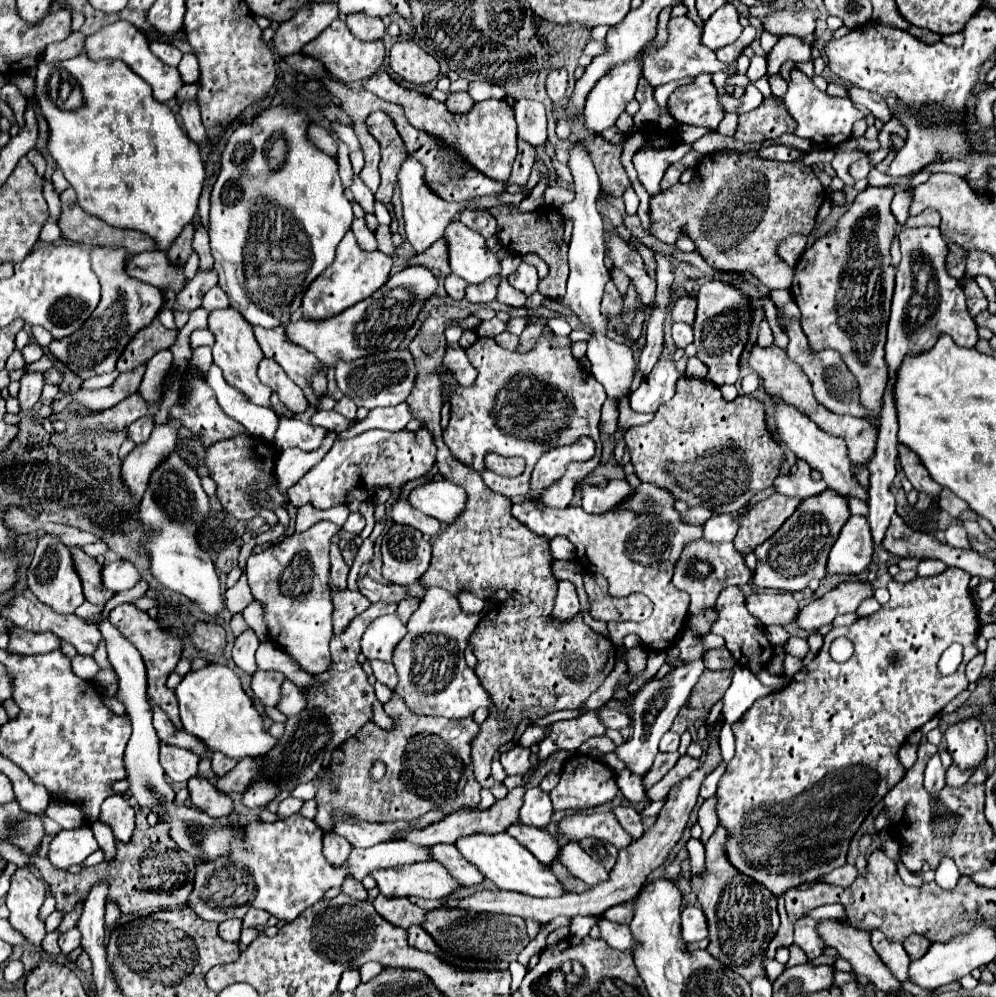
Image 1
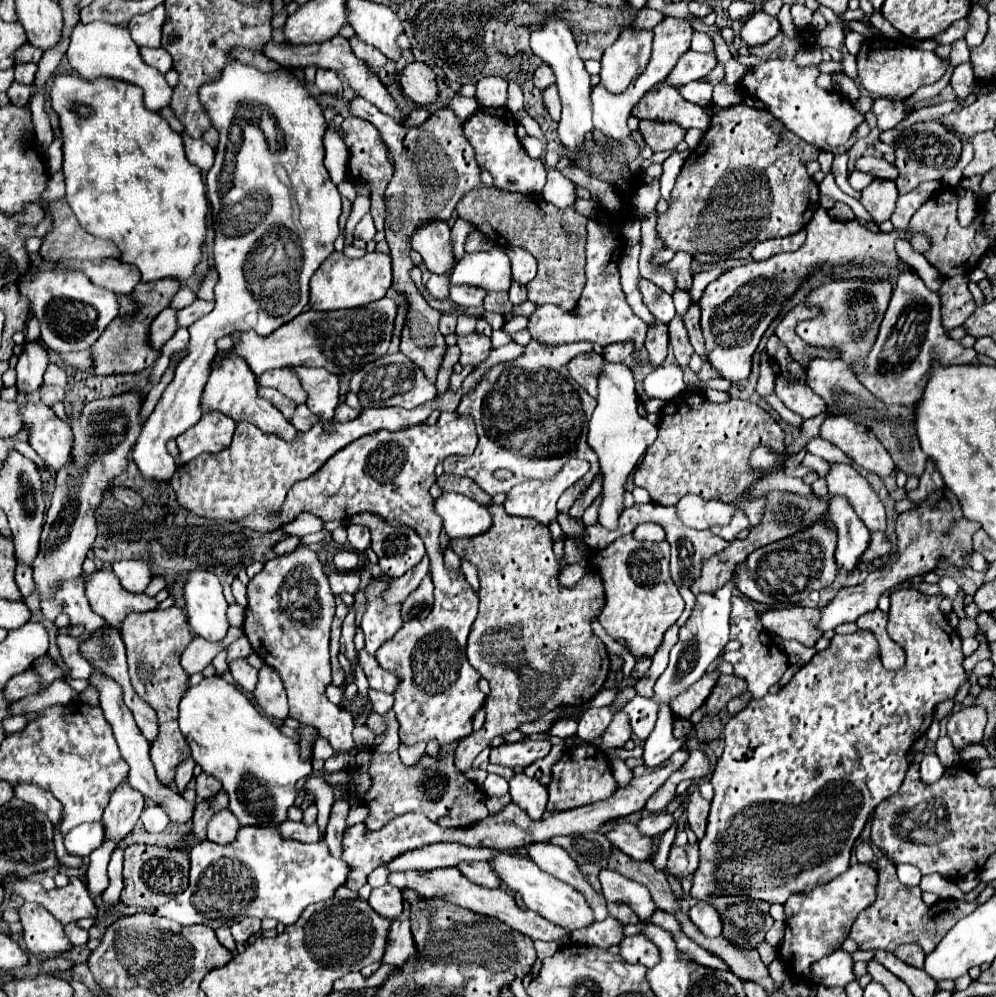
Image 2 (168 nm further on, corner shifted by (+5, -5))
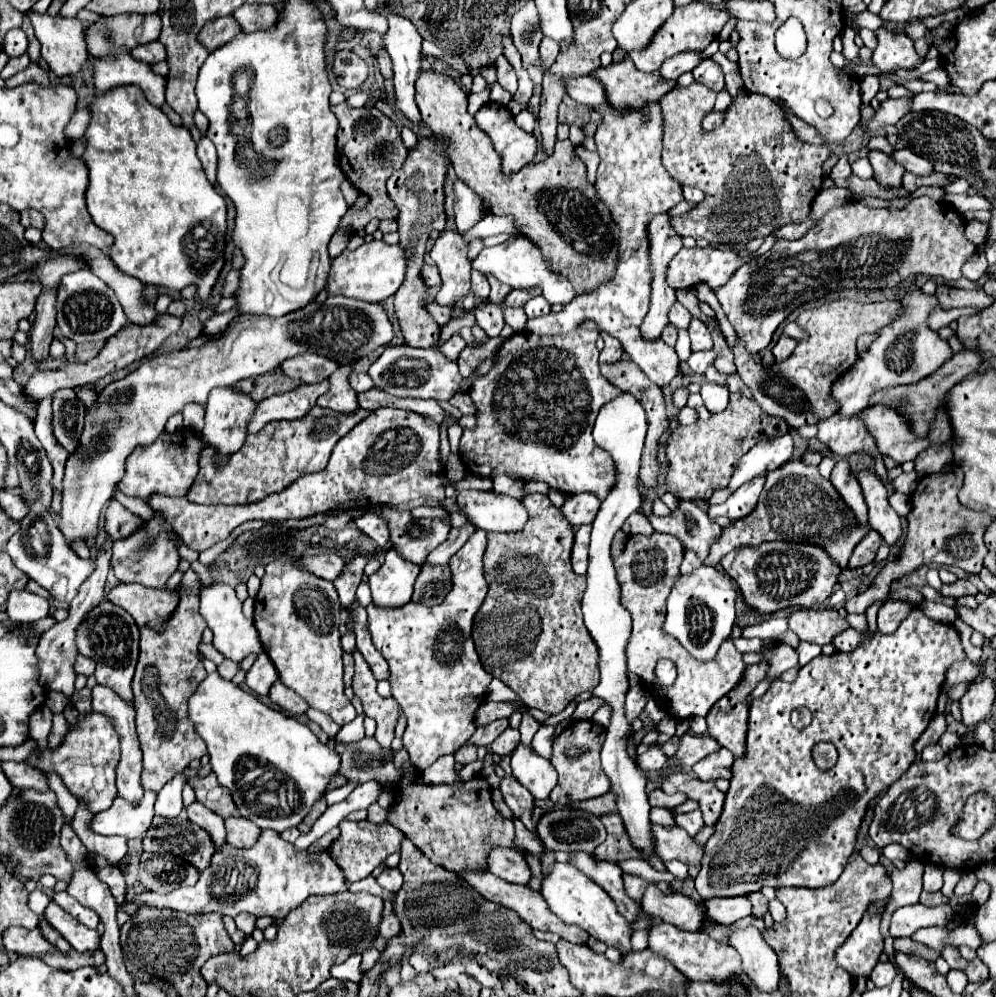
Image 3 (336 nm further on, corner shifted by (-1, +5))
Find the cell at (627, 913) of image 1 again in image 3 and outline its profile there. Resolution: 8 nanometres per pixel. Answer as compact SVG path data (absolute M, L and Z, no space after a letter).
M623 875L623 881L625 881L625 889L627 889L627 895L631 895L633 899L641 899L643 893L645 893L645 887L649 885L645 879L641 879L639 875Z

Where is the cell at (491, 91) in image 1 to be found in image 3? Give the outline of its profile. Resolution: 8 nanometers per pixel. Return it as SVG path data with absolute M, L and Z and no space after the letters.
M499 55L497 61L495 61L495 67L497 67L497 77L499 77L497 83L503 89L507 89L511 95L515 95L515 91L517 91L517 75L515 75L515 69L511 67L511 63L503 55Z

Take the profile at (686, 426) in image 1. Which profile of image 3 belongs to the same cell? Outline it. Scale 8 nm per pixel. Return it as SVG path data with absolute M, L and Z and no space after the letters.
M731 395L731 403L725 411L711 415L709 421L697 421L693 425L677 427L667 445L669 473L667 487L683 501L709 499L717 489L725 489L739 459L761 439L783 435L789 425L761 411L761 407L743 395Z

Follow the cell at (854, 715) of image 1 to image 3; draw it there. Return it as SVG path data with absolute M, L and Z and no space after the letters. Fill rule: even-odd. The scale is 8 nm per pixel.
M915 609L915 611L911 611L905 617L905 621L899 625L899 629L895 633L891 633L891 635L875 633L871 639L865 639L853 653L837 653L837 655L831 655L831 657L819 655L811 663L807 663L805 667L799 669L797 679L793 683L785 683L785 681L777 679L763 697L753 699L751 701L751 709L749 709L747 753L745 753L745 757L735 761L733 779L731 779L731 787L727 791L723 815L719 817L719 821L715 825L713 837L705 845L705 855L701 859L701 871L699 871L697 879L695 879L695 889L701 895L701 899L707 901L707 899L713 899L713 897L749 895L749 893L759 891L765 885L769 885L773 889L777 889L777 887L811 887L811 889L817 889L817 887L833 885L839 879L839 875L843 873L843 867L845 867L849 855L855 849L855 835L857 835L857 829L863 823L867 807L871 805L871 801L875 797L879 797L883 791L887 791L889 785L895 783L909 769L909 765L915 761L913 743L919 739L919 735L925 731L927 723L933 719L933 713L935 713L935 707L937 707L939 689L941 689L941 683L945 681L947 669L955 661L961 661L961 659L965 659L965 653L963 653L961 639L957 635L955 627L953 625L945 625L945 623L937 623L937 621L925 617L921 611ZM797 707L807 707L811 711L811 715L813 715L813 721L807 727L803 727L803 729L797 729L797 727L791 725L791 711L795 711ZM819 741L829 741L839 751L839 761L829 771L819 771L817 765L813 763L811 749Z

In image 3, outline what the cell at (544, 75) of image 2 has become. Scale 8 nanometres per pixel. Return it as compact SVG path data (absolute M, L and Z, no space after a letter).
M543 37L541 41L541 63L549 69L557 57L557 51L559 51L559 43L555 39L549 39L549 37Z

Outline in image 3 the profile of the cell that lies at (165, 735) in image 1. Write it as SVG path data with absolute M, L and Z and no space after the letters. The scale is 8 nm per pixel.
M111 573L107 577L107 583L105 583L105 597L103 597L103 601L99 603L99 607L93 607L87 613L87 617L83 619L83 623L79 625L77 637L75 637L75 645L77 645L77 651L81 655L93 657L97 661L97 671L95 671L97 683L107 685L113 691L119 691L119 695L123 695L123 699L133 703L131 679L133 679L133 671L135 671L137 655L139 655L139 627L135 625L135 619L131 619L131 615L127 611L123 611L121 607L113 605L107 599L107 593L117 583L119 581Z

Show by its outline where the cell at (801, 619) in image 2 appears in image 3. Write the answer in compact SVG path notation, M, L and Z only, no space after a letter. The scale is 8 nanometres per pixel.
M813 609L813 611L793 611L789 615L789 629L799 635L801 641L827 645L841 631L849 629L847 619L839 617L835 609Z

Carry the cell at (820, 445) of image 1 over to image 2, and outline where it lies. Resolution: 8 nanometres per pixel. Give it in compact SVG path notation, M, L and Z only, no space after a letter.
M831 463L825 475L829 495L843 495L869 531L885 531L885 507L865 477L847 463Z

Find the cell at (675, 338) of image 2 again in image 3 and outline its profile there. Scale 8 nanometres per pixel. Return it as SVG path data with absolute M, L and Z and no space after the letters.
M699 319L691 321L689 335L691 335L691 349L693 351L705 351L705 349L713 347L713 337L707 331L707 327L703 323L699 323Z

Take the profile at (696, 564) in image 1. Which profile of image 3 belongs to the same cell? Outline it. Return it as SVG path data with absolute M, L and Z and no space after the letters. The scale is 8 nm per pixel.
M681 501L681 507L667 517L649 515L655 531L675 535L685 549L693 549L701 561L709 555L709 547L719 539L721 527L709 519L705 511L691 501Z

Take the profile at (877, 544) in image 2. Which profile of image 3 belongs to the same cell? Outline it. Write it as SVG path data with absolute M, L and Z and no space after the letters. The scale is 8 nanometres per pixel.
M869 531L863 541L855 547L851 559L849 559L849 569L859 569L859 567L865 567L867 563L871 563L877 555L877 549L881 545L883 539L879 539L879 533L877 531Z

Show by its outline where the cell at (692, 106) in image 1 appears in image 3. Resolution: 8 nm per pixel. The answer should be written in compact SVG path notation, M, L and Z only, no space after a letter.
M629 57L607 67L597 67L591 71L591 77L603 85L605 99L613 107L647 107L647 103L657 103L671 87L675 87L675 83L661 81L657 71L639 71Z

